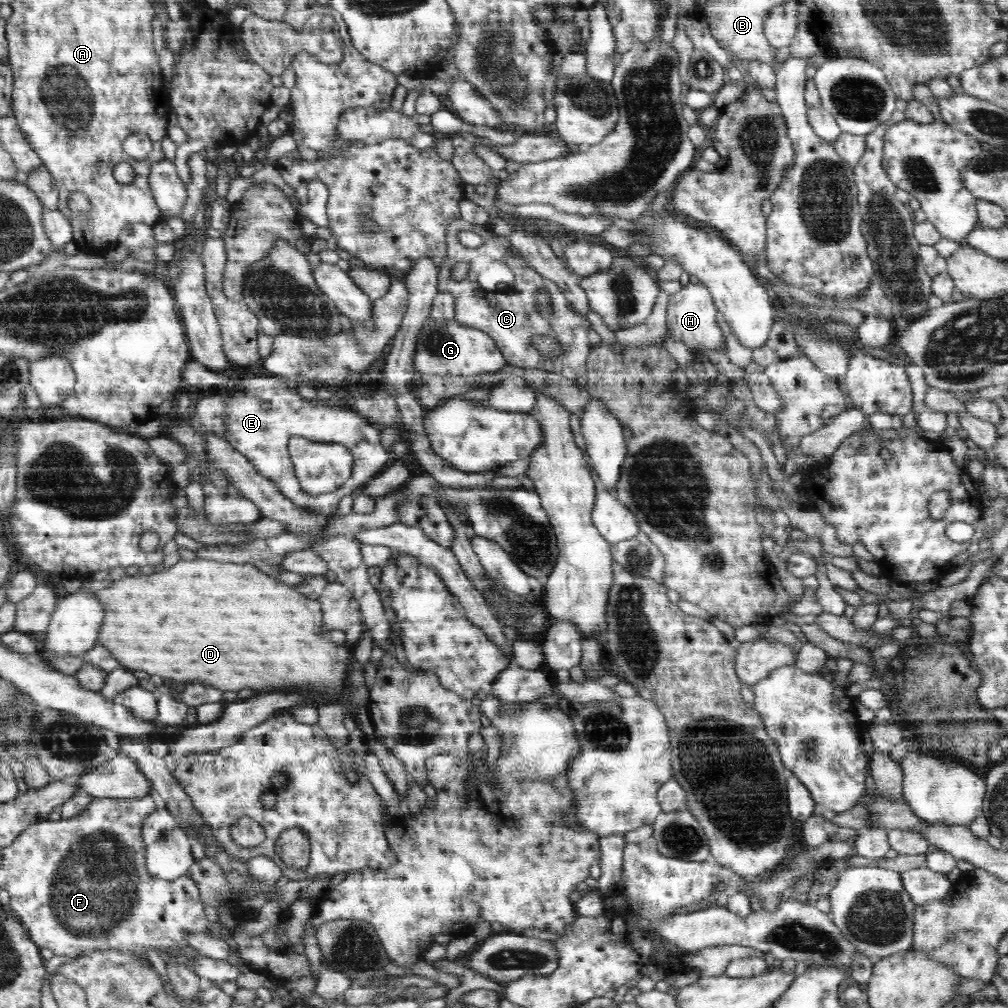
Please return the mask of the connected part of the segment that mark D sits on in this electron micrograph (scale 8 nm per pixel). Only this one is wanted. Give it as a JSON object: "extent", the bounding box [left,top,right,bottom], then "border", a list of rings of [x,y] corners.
{"extent":[95,558,351,698],"border":[[[197,558],[193,561],[180,560],[172,568],[152,574],[152,576],[126,576],[120,582],[114,582],[108,590],[95,593],[102,602],[104,613],[103,624],[99,631],[98,643],[102,644],[118,660],[118,663],[134,671],[144,671],[148,674],[158,674],[164,678],[172,678],[178,682],[192,682],[200,680],[204,684],[210,684],[222,692],[226,690],[258,690],[258,692],[274,692],[274,690],[288,690],[288,692],[314,692],[318,698],[328,698],[334,694],[347,691],[348,671],[351,670],[351,652],[330,639],[329,632],[325,632],[322,607],[316,600],[303,596],[294,587],[290,587],[268,574],[260,571],[252,564],[232,564],[230,562],[218,562],[207,558]]]}

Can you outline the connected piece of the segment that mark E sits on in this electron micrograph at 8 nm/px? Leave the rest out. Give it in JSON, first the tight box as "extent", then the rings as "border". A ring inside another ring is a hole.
{"extent":[224,371,393,520],"border":[[[262,371],[260,376],[254,376],[254,378],[242,378],[238,380],[238,383],[240,384],[240,388],[237,392],[234,392],[228,396],[228,408],[226,408],[226,412],[224,412],[224,423],[226,423],[226,434],[224,434],[224,438],[239,452],[242,453],[253,465],[256,467],[256,470],[258,471],[258,474],[268,478],[268,480],[272,481],[272,483],[276,484],[276,487],[278,487],[278,491],[280,493],[284,494],[286,498],[289,498],[292,503],[296,504],[296,506],[302,507],[308,507],[308,509],[312,509],[314,511],[314,514],[317,514],[319,518],[322,520],[328,519],[332,516],[333,512],[336,512],[338,510],[338,504],[340,504],[340,499],[343,496],[346,496],[346,494],[354,494],[360,486],[366,486],[373,478],[376,476],[376,474],[379,474],[386,468],[386,462],[390,462],[390,460],[393,459],[393,455],[386,451],[384,449],[384,446],[380,443],[380,429],[378,429],[377,425],[374,425],[367,421],[367,418],[364,418],[363,416],[360,416],[357,411],[352,406],[342,407],[342,406],[310,406],[310,400],[302,398],[296,390],[298,390],[298,382],[302,384],[301,380],[296,380],[296,382],[286,382],[284,380],[284,376],[278,376],[271,373],[267,373],[265,371]],[[291,436],[302,436],[304,438],[308,438],[311,441],[316,442],[337,442],[338,444],[343,444],[350,450],[350,452],[353,454],[353,473],[350,475],[350,478],[346,480],[346,482],[341,486],[340,489],[334,490],[334,492],[325,492],[322,494],[322,497],[314,498],[312,496],[309,496],[308,493],[302,491],[300,488],[300,483],[298,482],[298,477],[295,475],[295,468],[292,464],[292,457],[290,456],[289,450],[287,449],[288,441]]]}

